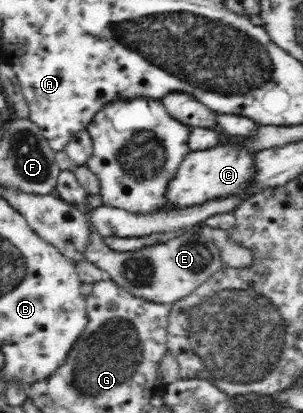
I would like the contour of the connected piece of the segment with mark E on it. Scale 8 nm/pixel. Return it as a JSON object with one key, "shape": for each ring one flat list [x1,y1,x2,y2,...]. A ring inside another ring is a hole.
{"shape":[[87,194,86,199,79,206,87,216,88,231,91,231,88,246,84,247,84,260,109,273,111,280,127,289,131,295,140,296,154,303,173,304,190,295,221,269,223,261,219,249,198,232,177,235,175,238,144,247,136,252,118,252,108,248,103,235,95,229,89,219,89,213,102,205,99,194]]}

